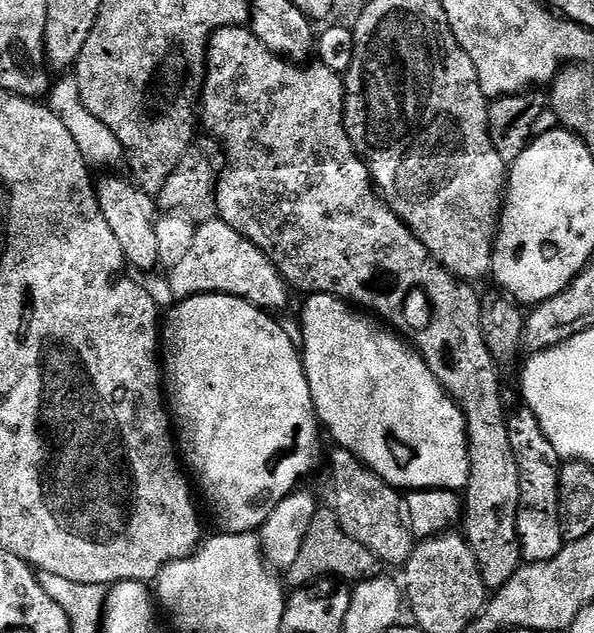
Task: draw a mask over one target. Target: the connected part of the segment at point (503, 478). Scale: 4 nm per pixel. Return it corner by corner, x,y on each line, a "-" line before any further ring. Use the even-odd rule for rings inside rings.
224,26
213,34
209,41
209,64
203,91
203,126
204,129
206,126
223,145
230,146
229,171
226,174
224,171
217,179
217,214
220,221
231,224
239,233
246,234
260,250
265,251
265,254
278,266
286,282
292,284
296,291
297,289
305,290
306,295
334,294
336,298
343,298
350,304
360,304
366,311
372,312
378,319
384,320
390,327
408,336
412,345
416,347
431,368
433,375
436,376
437,383
444,388
450,398
459,403
461,412
465,416
466,429
469,432
470,473
469,485
463,491
463,530
481,566
481,575
486,587
496,592
503,584
507,584
523,565
519,534
521,469
513,447
513,437
509,431
510,415
505,414
505,398
501,395
501,374
497,371
498,363
489,350
483,334
482,295
480,293
477,295
477,290
473,287
476,285
458,278
432,251
426,248
424,243
409,229
409,225
401,219
400,213
385,201
374,183
368,162
358,154
345,130
345,83
342,75
331,72
331,68
322,64
309,65
298,64
288,58
280,58
278,54
271,52
271,48
267,48
267,44
263,44
263,40
253,35
252,29
245,26

